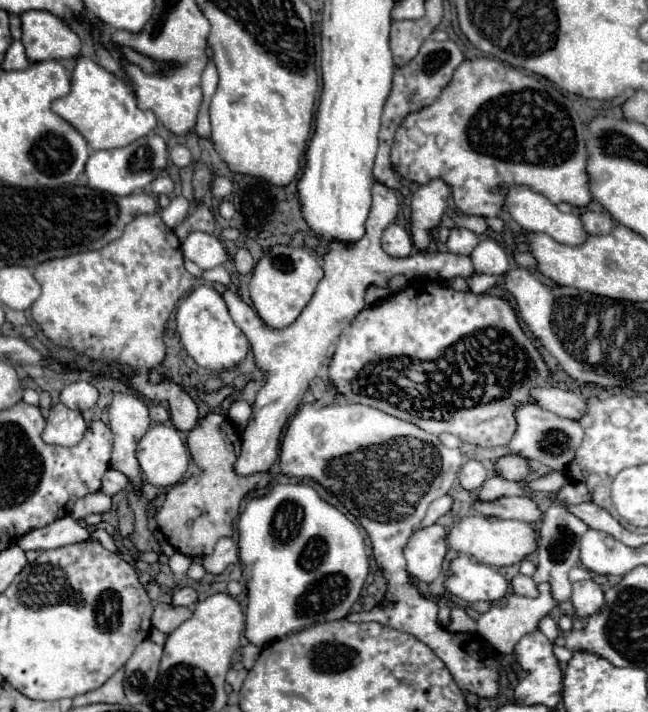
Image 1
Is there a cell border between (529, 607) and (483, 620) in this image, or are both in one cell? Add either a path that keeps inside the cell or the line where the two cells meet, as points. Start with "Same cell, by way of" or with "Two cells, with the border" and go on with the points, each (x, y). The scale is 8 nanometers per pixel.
Same cell, by way of (490, 626)

